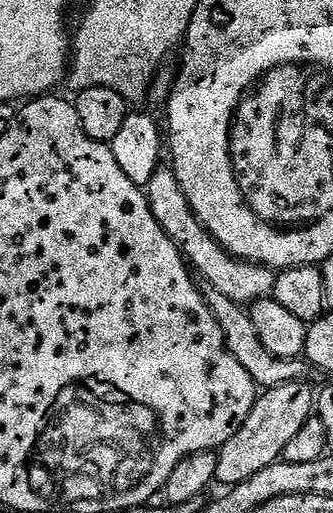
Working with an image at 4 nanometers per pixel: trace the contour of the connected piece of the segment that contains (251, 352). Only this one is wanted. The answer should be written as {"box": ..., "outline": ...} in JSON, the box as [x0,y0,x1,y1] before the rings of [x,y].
{"box":[200,282,311,391],"outline":[[[201,282],[200,287],[201,294],[211,308],[215,320],[219,320],[219,328],[223,328],[223,336],[231,356],[235,356],[235,360],[239,360],[239,364],[243,364],[247,376],[251,376],[251,380],[258,388],[262,391],[274,390],[277,386],[300,382],[310,377],[308,374],[311,373],[311,367],[308,362],[301,358],[271,356],[271,352],[267,352],[263,340],[259,340],[259,332],[255,332],[255,324],[251,320],[249,310],[242,303],[230,300],[228,296],[223,296],[223,292],[211,288],[211,284],[206,282]]]}

